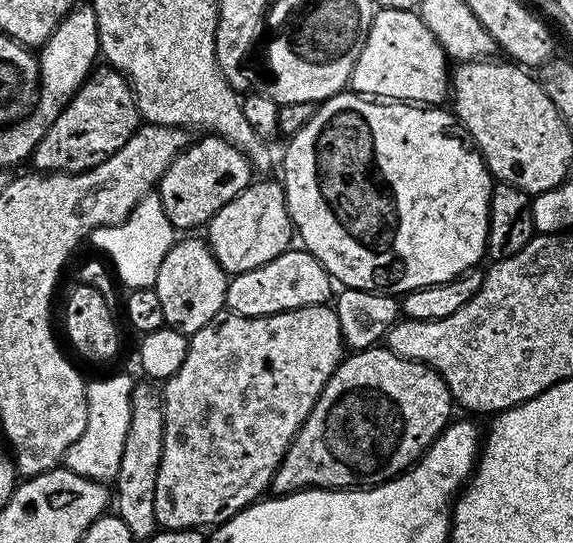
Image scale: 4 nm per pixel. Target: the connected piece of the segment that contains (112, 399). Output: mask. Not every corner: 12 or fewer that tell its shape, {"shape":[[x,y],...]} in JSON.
{"shape":[[135,377],[86,385],[88,422],[62,464],[110,482],[120,470]]}

